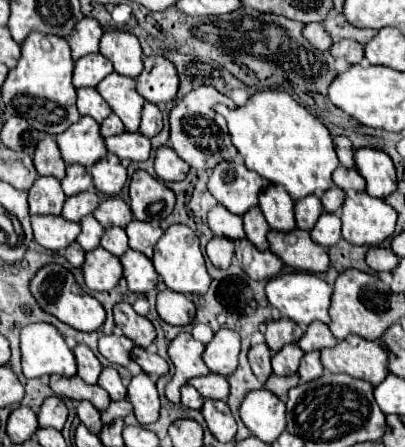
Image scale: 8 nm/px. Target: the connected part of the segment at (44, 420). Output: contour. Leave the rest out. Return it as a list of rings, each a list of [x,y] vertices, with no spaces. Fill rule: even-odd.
[[[48,397],[38,411],[38,425],[40,427],[54,427],[60,431],[66,423],[66,417],[68,417],[68,409],[62,403],[62,399],[60,397]]]

